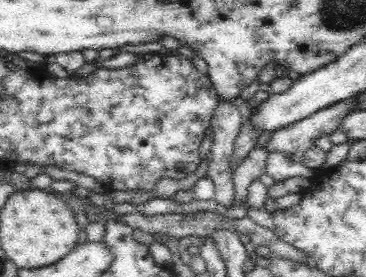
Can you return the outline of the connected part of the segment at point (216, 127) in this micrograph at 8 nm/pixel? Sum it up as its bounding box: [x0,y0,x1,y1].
[206,98,242,211]

